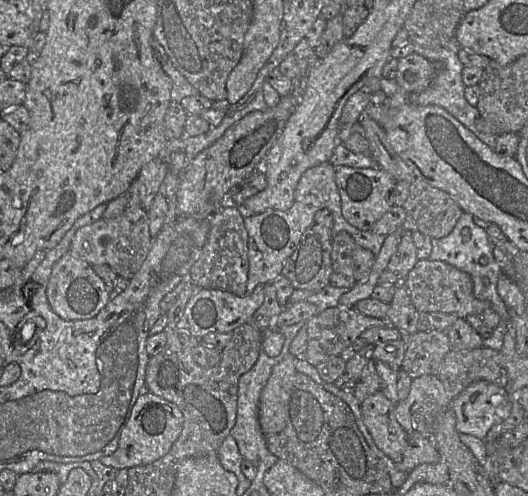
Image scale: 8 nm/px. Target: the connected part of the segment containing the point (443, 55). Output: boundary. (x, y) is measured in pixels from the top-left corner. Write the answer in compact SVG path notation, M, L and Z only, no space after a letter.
M455 36L442 48L428 48L419 43L412 44L414 45L415 53L438 65L438 72L429 87L410 96L409 103L416 105L437 105L444 108L467 129L469 129L479 140L488 145L491 149L495 150L498 135L486 134L477 128L476 121L481 117L481 115L477 106L474 107L470 105L465 97L466 85L462 78L464 65L458 57L458 52L461 47Z

